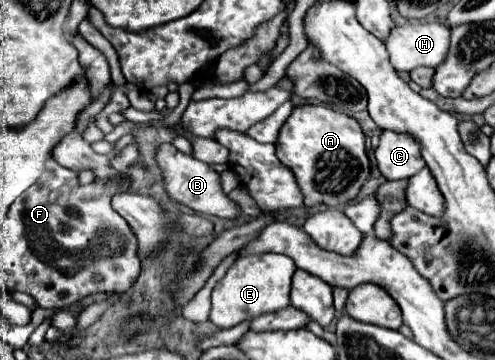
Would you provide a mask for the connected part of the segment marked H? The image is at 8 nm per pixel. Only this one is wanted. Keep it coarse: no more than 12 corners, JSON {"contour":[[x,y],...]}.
{"contour":[[440,22],[396,26],[386,48],[398,72],[448,56]]}

